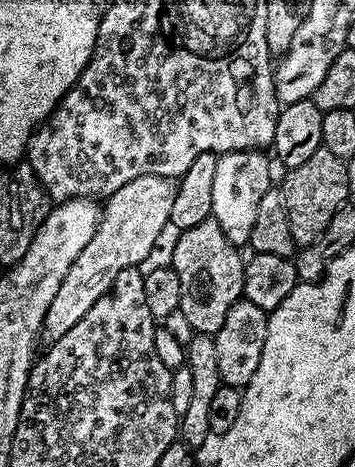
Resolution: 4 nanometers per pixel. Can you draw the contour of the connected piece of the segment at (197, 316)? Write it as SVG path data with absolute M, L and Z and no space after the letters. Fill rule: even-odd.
M211 216L198 227L190 227L179 234L172 249L170 264L182 282L180 310L190 323L193 333L215 334L226 323L226 311L241 300L244 292L244 263L241 250L222 235L222 227Z

